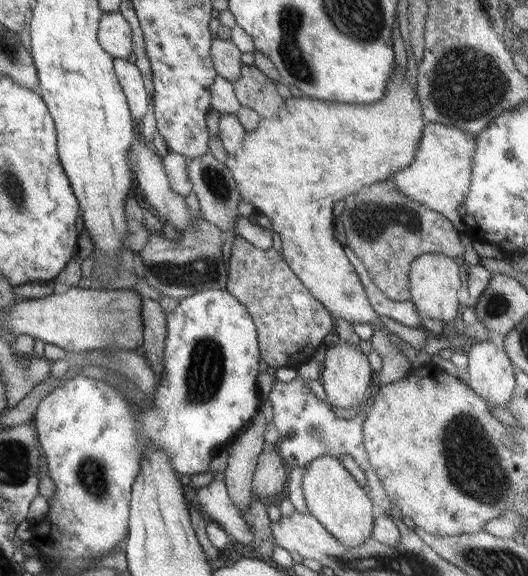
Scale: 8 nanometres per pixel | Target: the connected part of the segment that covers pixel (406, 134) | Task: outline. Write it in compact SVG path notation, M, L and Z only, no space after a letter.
M395 63L394 69L391 70L390 80L388 80L388 86L386 86L384 96L375 103L369 105L355 105L337 102L318 102L314 98L306 98L306 96L293 96L287 98L285 104L281 108L280 114L276 118L262 118L259 127L254 132L247 132L245 134L245 141L243 147L236 154L229 154L226 166L228 170L233 174L235 181L237 182L237 189L239 190L241 199L250 202L255 208L255 212L262 212L264 216L268 216L272 221L272 228L274 232L280 236L283 250L282 256L286 261L286 264L290 267L292 272L298 276L302 285L322 304L328 313L332 315L332 319L343 319L344 321L356 325L370 323L373 326L376 325L388 335L391 344L397 346L404 355L407 356L411 362L412 368L418 368L423 365L431 365L431 356L426 353L421 353L415 350L405 341L401 340L394 334L391 334L387 329L384 328L382 321L378 318L378 314L372 309L370 302L368 301L365 289L359 280L358 274L356 274L355 265L350 261L347 256L347 247L335 237L335 221L336 218L333 216L334 205L344 198L348 198L351 194L359 193L364 187L368 187L378 181L385 181L386 179L393 178L399 170L404 170L414 162L419 143L423 137L423 130L426 125L426 120L423 116L422 103L420 102L416 89L416 84L412 84L408 80L408 73L401 72L396 69Z

